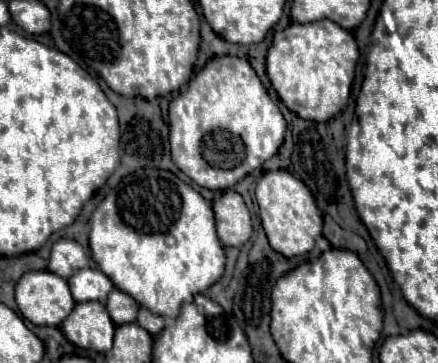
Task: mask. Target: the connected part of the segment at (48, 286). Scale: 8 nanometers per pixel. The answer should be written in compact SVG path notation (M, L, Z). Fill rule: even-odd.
M48 269L22 275L16 285L16 303L22 315L34 325L54 327L58 327L74 307L68 283Z

